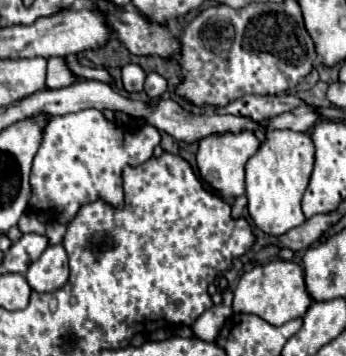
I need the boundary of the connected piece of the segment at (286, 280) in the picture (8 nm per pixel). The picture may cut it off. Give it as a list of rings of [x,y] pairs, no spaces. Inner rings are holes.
[[[273,260],[265,266],[255,266],[253,270],[245,272],[233,294],[235,312],[255,314],[273,326],[281,326],[293,318],[303,318],[311,302],[313,298],[305,288],[303,268],[295,262],[285,262],[285,260]]]

